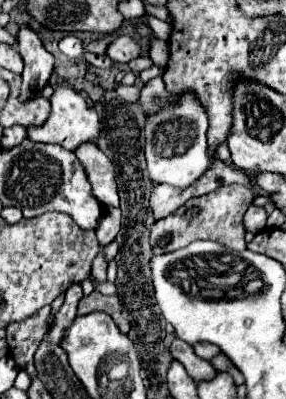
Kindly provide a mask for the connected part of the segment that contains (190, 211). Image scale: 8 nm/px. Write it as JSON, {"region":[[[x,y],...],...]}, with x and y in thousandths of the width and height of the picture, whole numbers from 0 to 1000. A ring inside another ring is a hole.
{"region":[[[780,464],[724,489],[675,494],[633,514],[605,539],[556,549],[528,574],[528,619],[542,639],[598,634],[626,619],[654,619],[668,604],[724,599],[780,609],[801,624],[857,624],[850,539],[885,504],[885,479],[857,464]]]}

